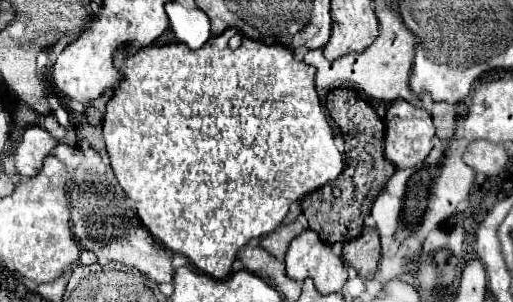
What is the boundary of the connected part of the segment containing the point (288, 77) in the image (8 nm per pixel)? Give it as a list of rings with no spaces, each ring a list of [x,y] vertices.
[[[230,28],[224,34],[214,36],[200,50],[190,50],[186,44],[168,44],[168,46],[160,46],[160,48],[148,46],[134,56],[124,56],[122,52],[116,52],[114,66],[124,72],[124,80],[120,82],[112,100],[108,102],[106,116],[104,116],[104,140],[106,140],[108,154],[110,154],[112,170],[118,178],[120,186],[124,188],[126,196],[136,202],[136,210],[138,210],[142,224],[164,246],[168,246],[176,254],[186,256],[200,272],[206,272],[208,276],[212,276],[216,280],[222,280],[230,274],[230,266],[236,260],[238,248],[242,248],[250,238],[260,238],[260,236],[270,234],[284,220],[292,202],[298,202],[306,194],[314,192],[316,188],[326,186],[328,182],[338,178],[344,168],[342,154],[338,152],[338,148],[334,144],[332,128],[322,112],[318,94],[314,90],[316,70],[312,66],[308,66],[306,62],[296,60],[294,52],[280,44],[266,46],[262,42],[244,38],[240,48],[230,50],[228,40],[234,34],[238,34],[238,32],[234,28]]]

